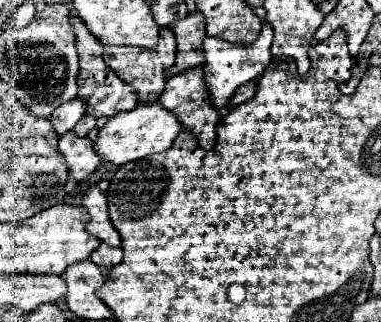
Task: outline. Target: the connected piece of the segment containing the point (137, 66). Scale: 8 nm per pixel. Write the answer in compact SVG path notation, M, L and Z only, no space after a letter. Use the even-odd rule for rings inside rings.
M163 27L161 35L159 35L159 45L155 49L105 47L103 59L109 65L109 69L113 69L125 83L133 85L139 103L155 103L159 99L163 87L165 87L165 69L173 67L175 53L177 53L177 47L175 47L175 39L173 39L173 31Z

